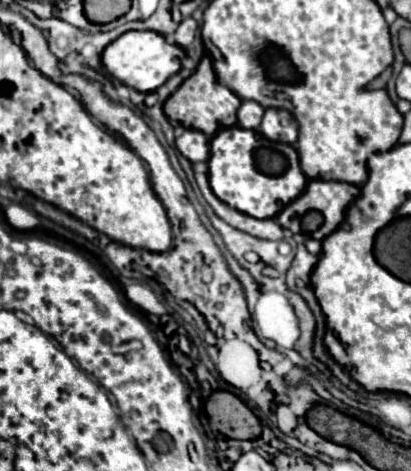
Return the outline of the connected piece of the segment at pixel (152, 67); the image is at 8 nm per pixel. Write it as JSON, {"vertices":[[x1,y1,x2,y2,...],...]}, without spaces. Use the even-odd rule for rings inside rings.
{"vertices":[[127,31,105,47,101,55,101,63,123,85,133,87,139,93,151,93,181,69,183,57,185,57,185,51,173,43,167,43,159,33]]}

